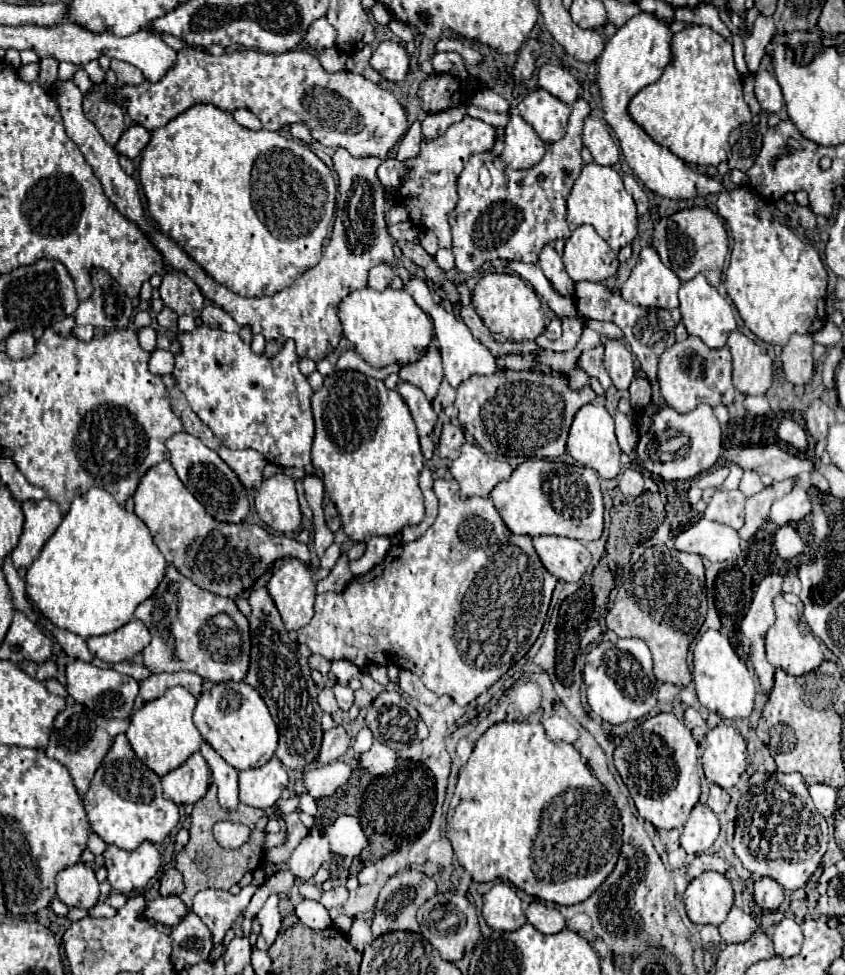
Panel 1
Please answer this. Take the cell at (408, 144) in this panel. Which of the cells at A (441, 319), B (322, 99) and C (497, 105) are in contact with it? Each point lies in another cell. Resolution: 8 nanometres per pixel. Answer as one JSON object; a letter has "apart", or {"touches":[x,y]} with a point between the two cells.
{"A":"apart","B":{"touches":[405,133]},"C":"apart"}

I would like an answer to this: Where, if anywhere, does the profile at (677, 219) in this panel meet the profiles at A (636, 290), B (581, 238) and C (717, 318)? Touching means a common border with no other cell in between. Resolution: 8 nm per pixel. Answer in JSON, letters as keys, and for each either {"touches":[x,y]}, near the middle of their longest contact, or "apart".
{"A":{"touches":[665,264]},"B":"apart","C":{"touches":[693,276]}}

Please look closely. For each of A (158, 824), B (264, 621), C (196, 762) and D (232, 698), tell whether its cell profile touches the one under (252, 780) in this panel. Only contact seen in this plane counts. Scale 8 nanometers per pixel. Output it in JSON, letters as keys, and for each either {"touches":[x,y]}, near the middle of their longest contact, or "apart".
{"A":"apart","B":{"touches":[282,764]},"C":"apart","D":{"touches":[257,767]}}

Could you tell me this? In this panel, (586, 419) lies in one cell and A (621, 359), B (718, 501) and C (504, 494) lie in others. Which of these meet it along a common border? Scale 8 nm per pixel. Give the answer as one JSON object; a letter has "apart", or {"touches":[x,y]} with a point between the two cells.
{"A":"apart","B":"apart","C":{"touches":[595,471]}}

